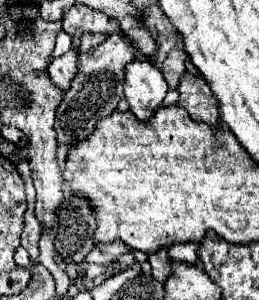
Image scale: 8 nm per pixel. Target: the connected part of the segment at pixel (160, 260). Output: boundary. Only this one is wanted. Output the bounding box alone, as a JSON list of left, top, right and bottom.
[147,249,171,283]

